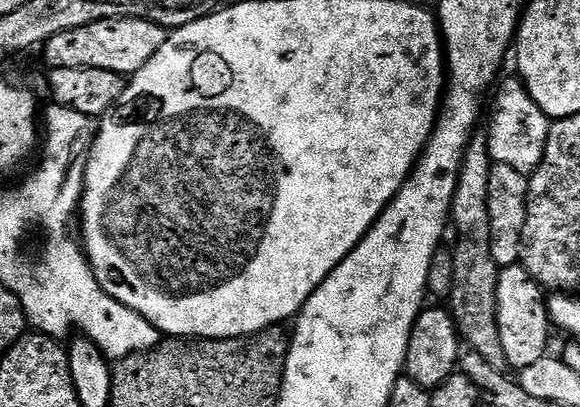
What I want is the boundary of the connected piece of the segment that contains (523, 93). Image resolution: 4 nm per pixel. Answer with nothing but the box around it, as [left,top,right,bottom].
[486,77,552,176]

